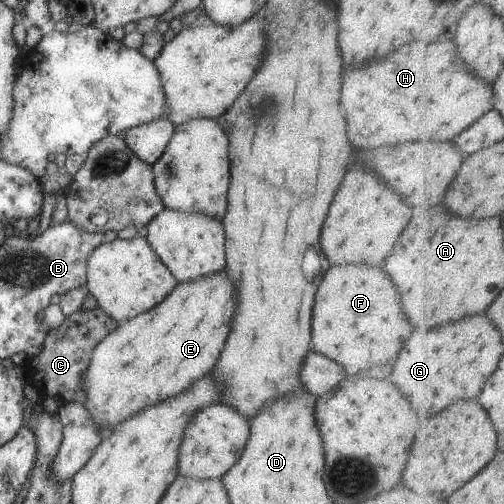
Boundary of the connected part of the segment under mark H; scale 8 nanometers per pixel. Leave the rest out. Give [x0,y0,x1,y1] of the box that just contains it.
[341,42,494,148]

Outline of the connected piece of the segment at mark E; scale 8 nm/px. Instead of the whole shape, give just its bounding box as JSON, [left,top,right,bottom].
[83,272,237,428]

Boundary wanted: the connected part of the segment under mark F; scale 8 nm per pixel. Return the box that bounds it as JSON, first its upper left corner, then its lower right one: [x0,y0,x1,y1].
[311,263,411,378]

